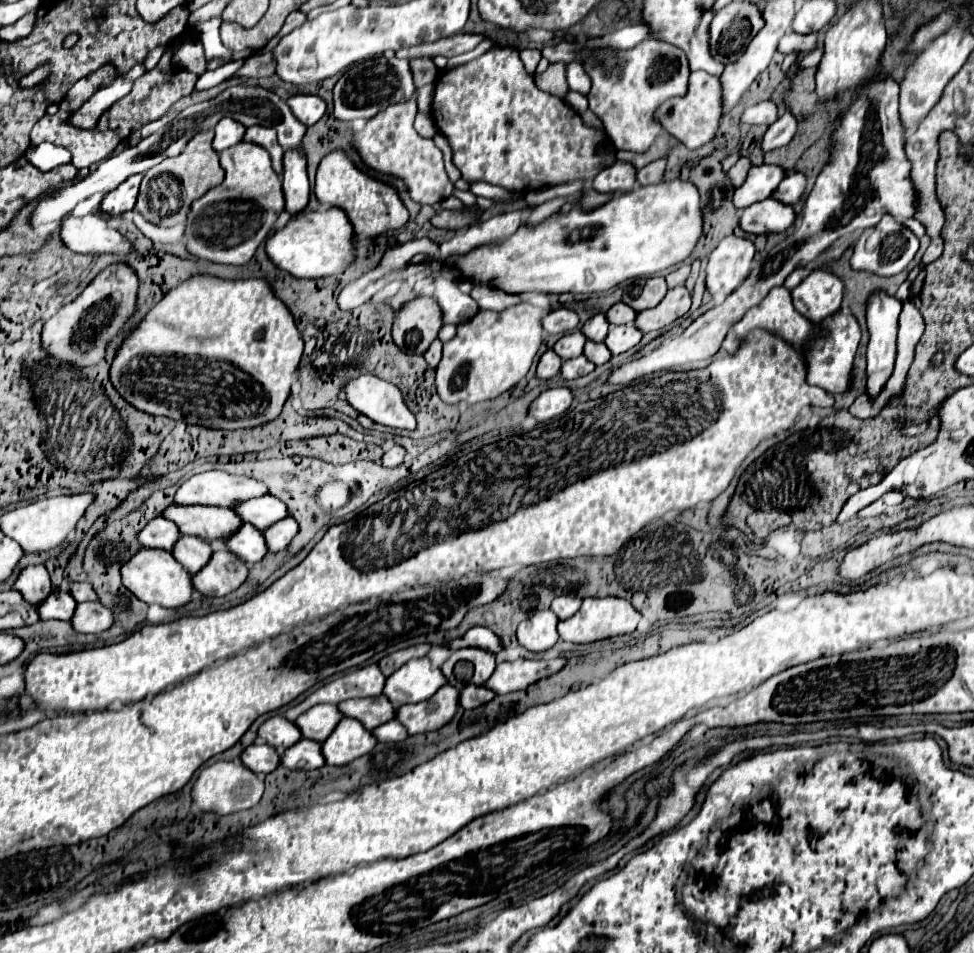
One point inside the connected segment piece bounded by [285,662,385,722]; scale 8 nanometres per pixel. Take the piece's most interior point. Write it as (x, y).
(366, 681)

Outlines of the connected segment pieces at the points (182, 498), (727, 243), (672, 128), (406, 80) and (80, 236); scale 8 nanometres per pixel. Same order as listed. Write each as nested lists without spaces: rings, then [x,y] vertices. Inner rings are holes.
[[[209,470],[191,476],[175,494],[175,504],[209,504],[231,508],[233,502],[267,494],[265,484],[247,476],[231,476],[221,470]]]
[[[725,236],[709,256],[707,290],[713,296],[729,296],[745,280],[753,256],[755,244],[749,238]]]
[[[691,72],[687,94],[681,98],[671,98],[659,106],[657,116],[663,128],[675,136],[687,148],[701,148],[703,144],[715,140],[719,132],[719,124],[723,118],[721,108],[721,80],[719,76],[709,76],[707,72]]]
[[[375,56],[361,64],[355,64],[353,68],[345,70],[345,74],[339,78],[339,82],[333,88],[333,104],[335,104],[335,118],[339,120],[371,120],[381,108],[387,108],[389,104],[409,100],[409,96],[415,94],[413,74],[409,70],[407,60],[399,58],[383,58]]]
[[[95,214],[65,218],[61,222],[61,238],[73,252],[81,252],[81,254],[91,254],[91,256],[137,254],[133,242],[129,242],[119,230],[111,228],[107,220]]]

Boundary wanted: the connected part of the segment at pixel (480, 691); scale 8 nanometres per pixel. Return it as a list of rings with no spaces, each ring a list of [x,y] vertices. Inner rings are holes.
[[[469,684],[469,686],[461,688],[461,692],[459,692],[459,706],[471,710],[471,708],[477,708],[477,706],[493,700],[493,696],[495,696],[495,692],[491,692],[489,688]]]

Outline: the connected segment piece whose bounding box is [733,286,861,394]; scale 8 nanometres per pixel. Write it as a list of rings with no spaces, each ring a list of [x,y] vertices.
[[[785,286],[773,288],[773,292],[769,292],[765,296],[765,300],[757,306],[751,308],[741,322],[737,322],[733,326],[737,340],[743,342],[743,338],[753,332],[755,328],[773,332],[781,338],[785,338],[787,344],[791,344],[795,350],[799,350],[799,354],[803,356],[805,364],[807,364],[807,380],[813,386],[819,386],[831,394],[839,394],[845,392],[849,388],[849,380],[851,380],[851,368],[853,368],[853,358],[861,340],[861,328],[857,318],[847,312],[847,310],[839,310],[833,316],[825,318],[821,324],[815,324],[811,320],[807,320],[805,316],[801,316],[791,300],[791,292]]]

